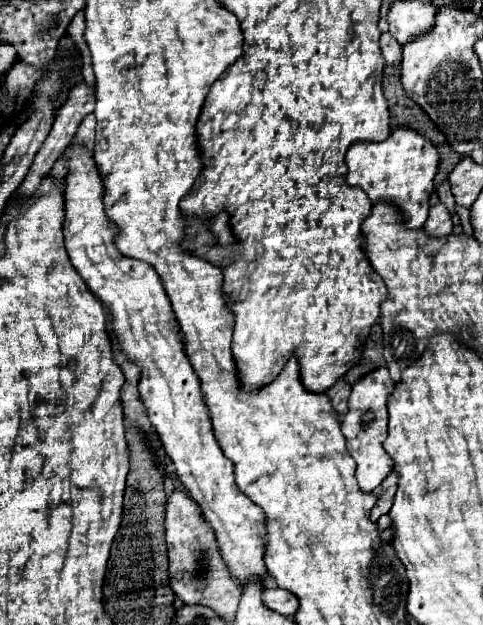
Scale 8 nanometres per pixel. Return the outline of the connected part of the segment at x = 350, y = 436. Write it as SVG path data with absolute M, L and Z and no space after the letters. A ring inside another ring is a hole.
M376 368L376 372L368 372L366 376L362 376L362 380L356 380L356 384L352 386L352 394L348 400L348 414L342 418L342 434L346 438L346 448L358 466L356 480L364 492L376 490L394 468L394 460L390 460L390 454L382 446L386 440L386 426L388 426L386 402L392 390L394 382L390 380L386 368Z

